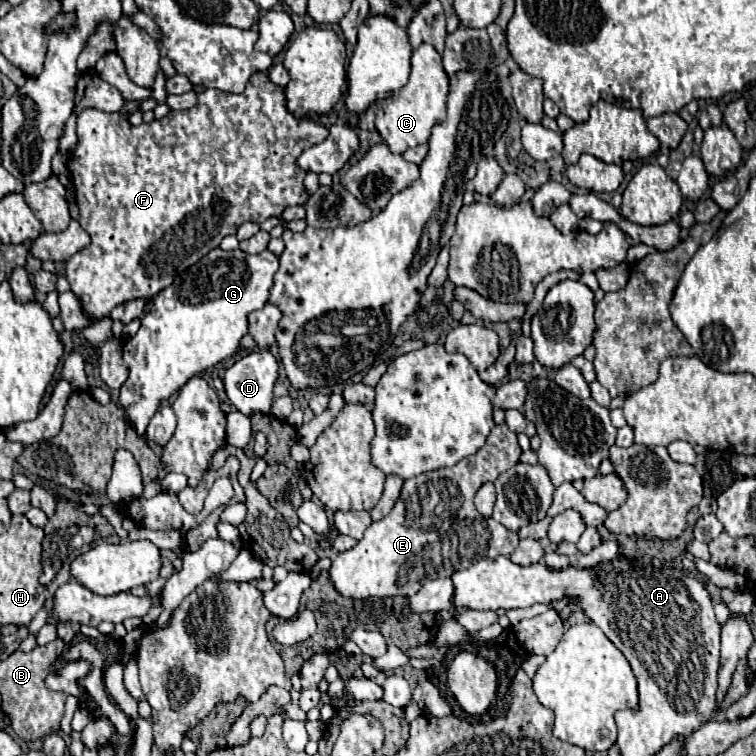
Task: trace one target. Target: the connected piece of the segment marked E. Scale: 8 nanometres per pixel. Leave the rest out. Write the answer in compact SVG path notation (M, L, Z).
M496 424L488 434L486 444L472 454L468 460L464 458L452 468L438 468L432 472L418 474L404 482L402 494L392 508L392 512L372 522L370 528L364 532L364 538L350 550L340 552L330 568L330 578L336 590L348 598L386 598L386 596L414 596L424 582L434 578L448 578L458 570L466 570L470 564L482 558L496 558L496 556L510 556L518 548L518 534L504 528L498 522L486 524L486 518L474 508L474 494L486 482L494 482L504 470L514 466L520 458L522 450L518 446L516 434L508 430L506 424Z

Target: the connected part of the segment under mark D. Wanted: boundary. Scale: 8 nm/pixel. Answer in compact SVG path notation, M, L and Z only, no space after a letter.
M270 350L250 352L248 356L240 358L232 368L228 368L224 374L224 388L226 388L228 402L244 416L270 414L272 404L276 400L274 396L276 380L278 380L278 360L272 356L272 352Z

